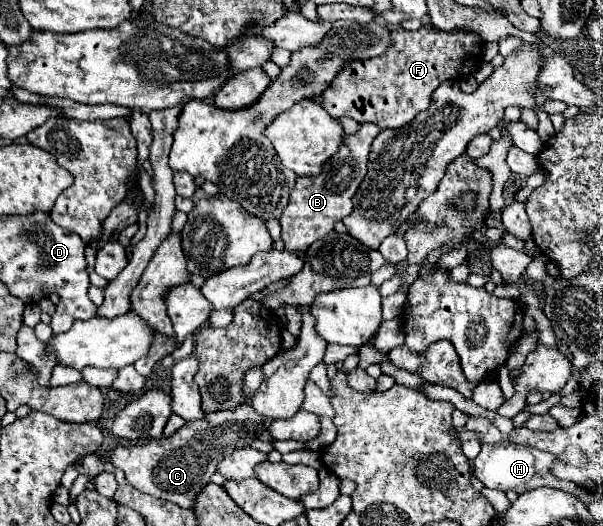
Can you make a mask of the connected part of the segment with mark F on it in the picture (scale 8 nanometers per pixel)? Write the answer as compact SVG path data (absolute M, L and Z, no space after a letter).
M419 28L415 32L391 32L391 44L377 58L349 62L323 92L325 110L333 118L349 116L355 122L373 122L381 130L401 128L431 104L433 90L447 80L471 76L483 60L483 42L475 32L437 32Z

